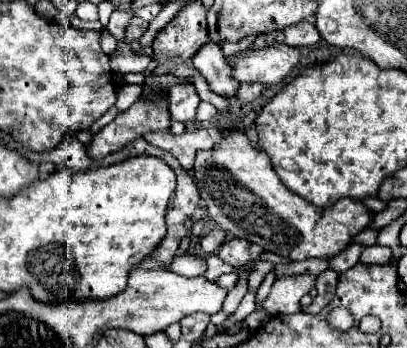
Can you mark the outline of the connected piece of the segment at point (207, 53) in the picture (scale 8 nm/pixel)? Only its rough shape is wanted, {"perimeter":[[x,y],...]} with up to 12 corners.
{"perimeter":[[218,44],[202,46],[192,64],[210,90],[232,98],[240,84]]}

